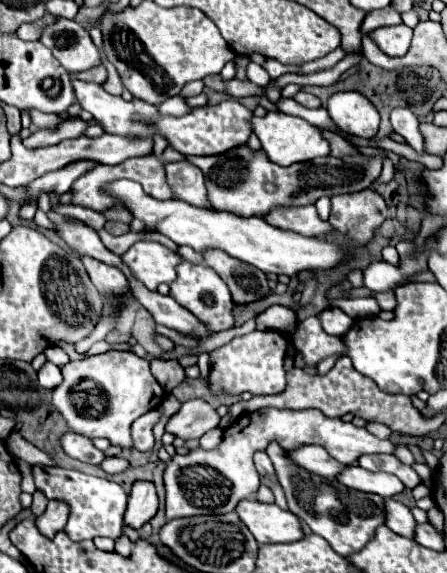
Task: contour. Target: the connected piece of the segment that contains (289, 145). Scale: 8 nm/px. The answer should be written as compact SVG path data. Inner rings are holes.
M280 110L268 112L264 118L254 116L252 118L252 130L260 138L262 148L268 154L268 158L272 158L272 162L276 162L280 166L290 166L294 162L306 162L306 160L314 160L318 156L330 154L330 144L322 136L322 132L324 132L322 128L306 122L304 118L290 116L290 114L284 114Z

